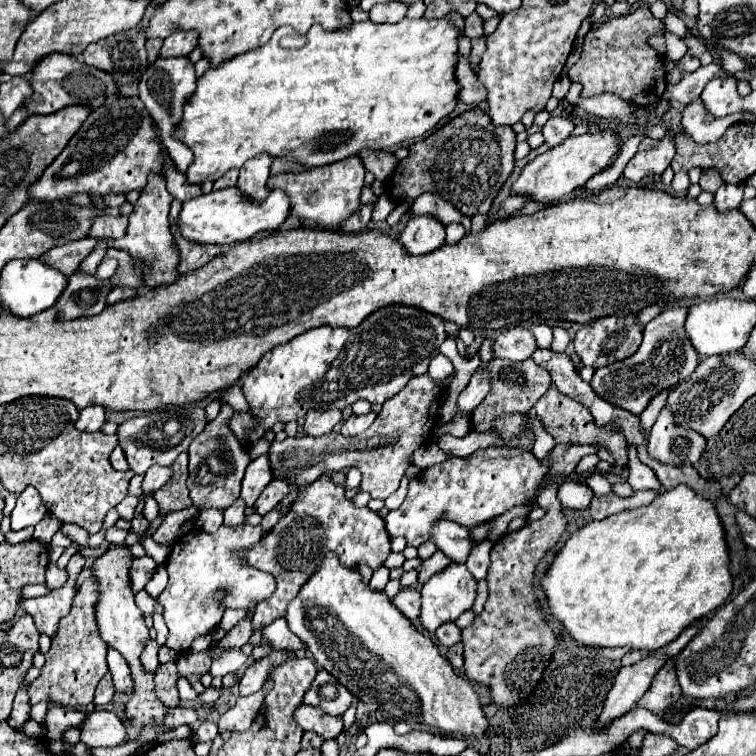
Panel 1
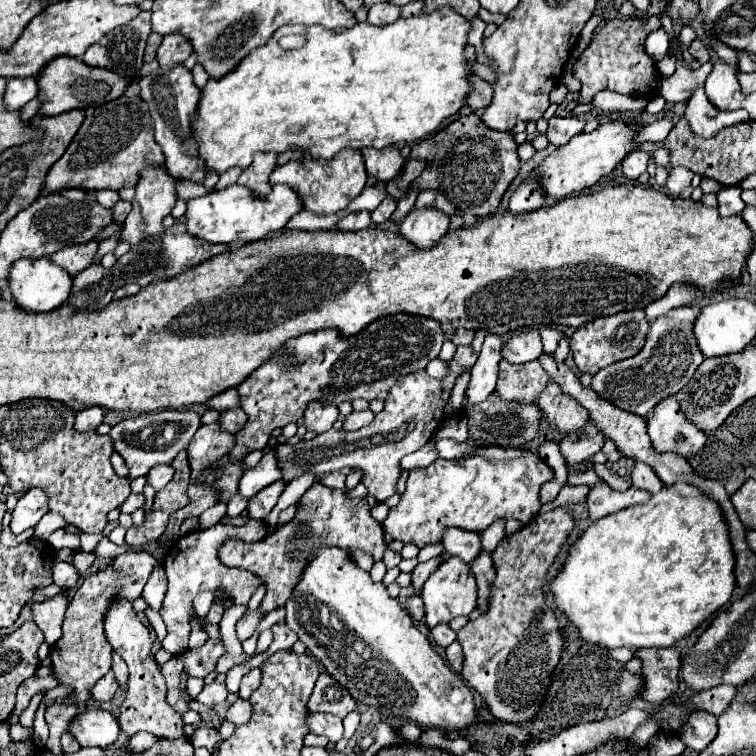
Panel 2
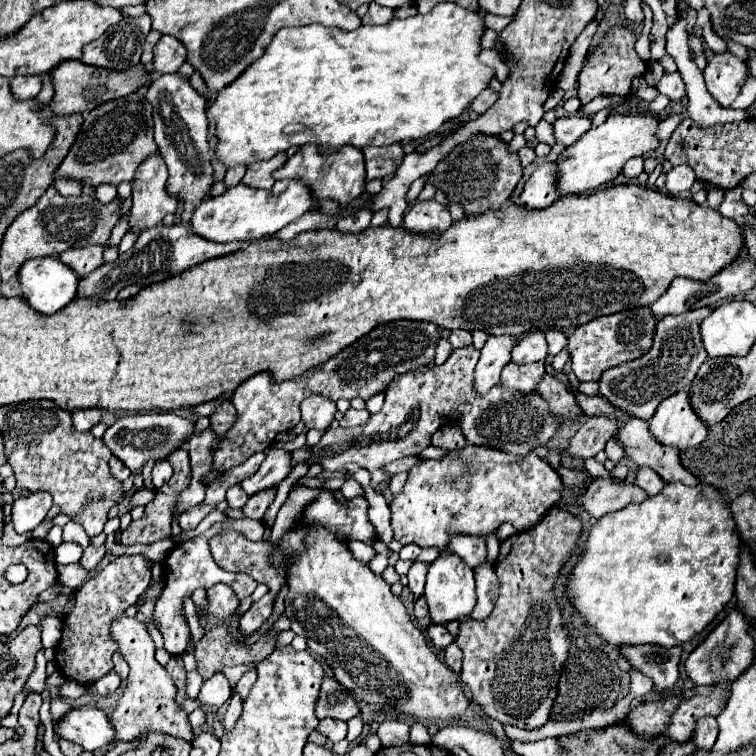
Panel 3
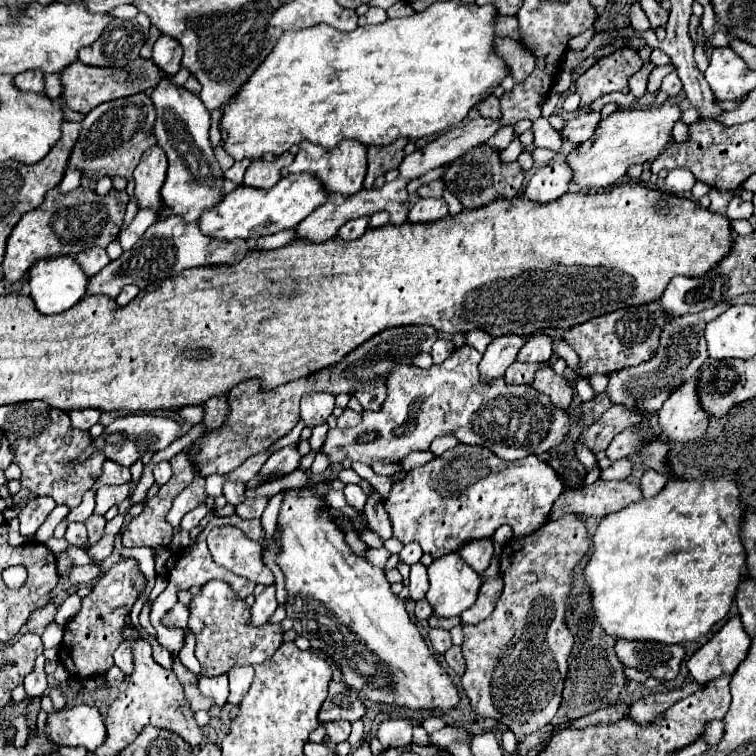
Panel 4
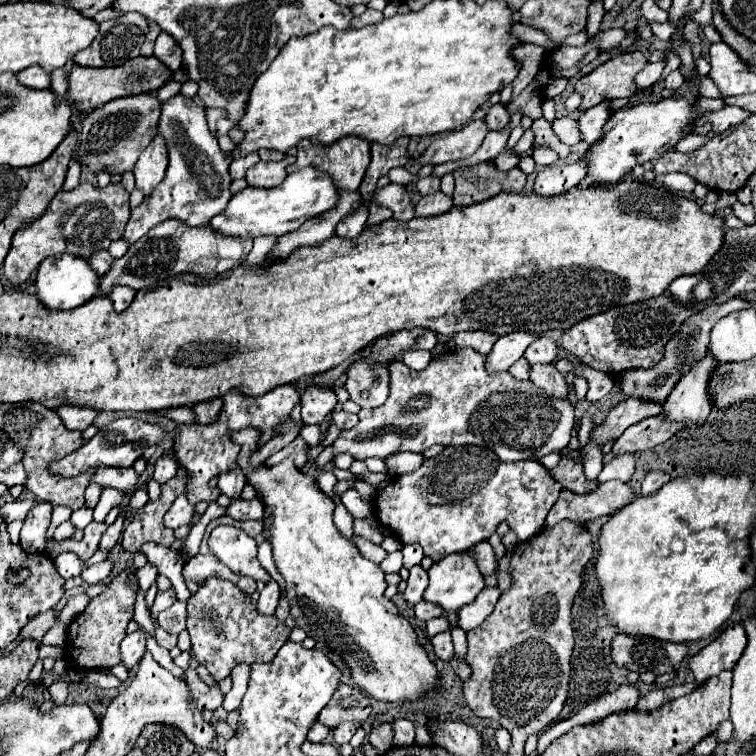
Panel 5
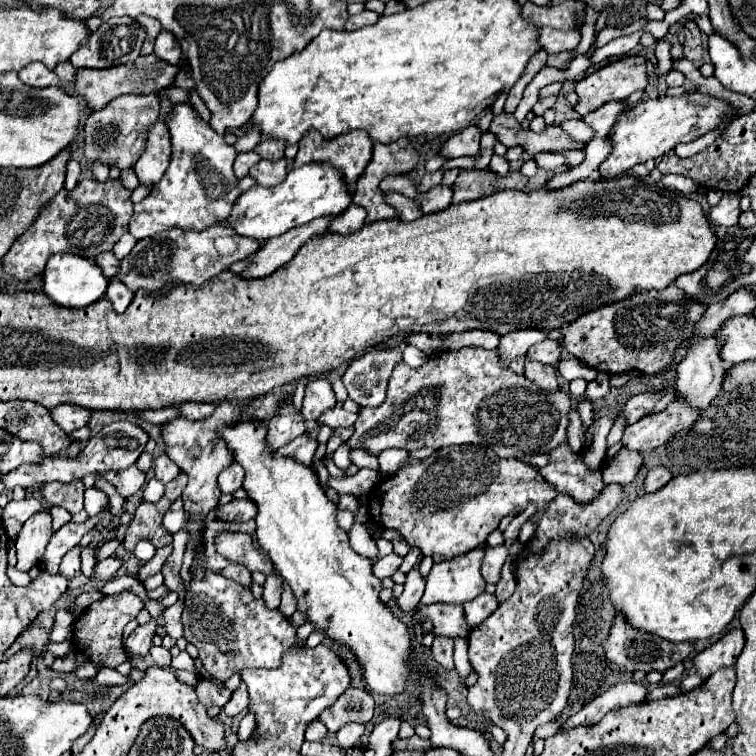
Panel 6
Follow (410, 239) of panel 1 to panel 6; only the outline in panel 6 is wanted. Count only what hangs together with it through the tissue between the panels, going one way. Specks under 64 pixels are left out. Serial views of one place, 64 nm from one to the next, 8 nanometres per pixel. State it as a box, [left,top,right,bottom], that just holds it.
[422,184,452,214]

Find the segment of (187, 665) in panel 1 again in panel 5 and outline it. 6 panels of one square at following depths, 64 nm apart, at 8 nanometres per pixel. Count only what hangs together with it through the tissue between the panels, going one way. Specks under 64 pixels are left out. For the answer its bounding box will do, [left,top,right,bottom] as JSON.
[186,580,290,680]

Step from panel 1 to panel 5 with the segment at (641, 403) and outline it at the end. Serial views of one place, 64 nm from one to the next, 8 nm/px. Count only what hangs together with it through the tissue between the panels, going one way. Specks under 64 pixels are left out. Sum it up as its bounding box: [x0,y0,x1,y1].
[616,296,750,400]

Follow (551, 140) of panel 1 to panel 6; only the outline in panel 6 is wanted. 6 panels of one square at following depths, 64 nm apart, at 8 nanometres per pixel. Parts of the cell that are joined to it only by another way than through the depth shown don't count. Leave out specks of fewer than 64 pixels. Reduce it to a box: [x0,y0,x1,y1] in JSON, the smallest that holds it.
[584,100,628,136]

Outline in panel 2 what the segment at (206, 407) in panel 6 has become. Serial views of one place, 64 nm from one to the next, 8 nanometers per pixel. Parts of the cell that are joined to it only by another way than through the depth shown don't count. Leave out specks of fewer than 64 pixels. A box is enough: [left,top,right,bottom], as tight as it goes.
[218,408,244,432]

